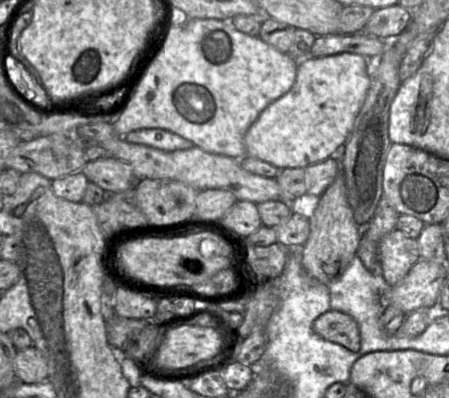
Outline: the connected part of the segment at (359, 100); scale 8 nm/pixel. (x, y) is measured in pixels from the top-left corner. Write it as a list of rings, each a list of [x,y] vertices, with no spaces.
[[[346,52],[299,60],[292,88],[272,102],[245,133],[246,155],[280,170],[306,168],[335,156],[353,131],[370,83],[370,62],[360,54]]]

